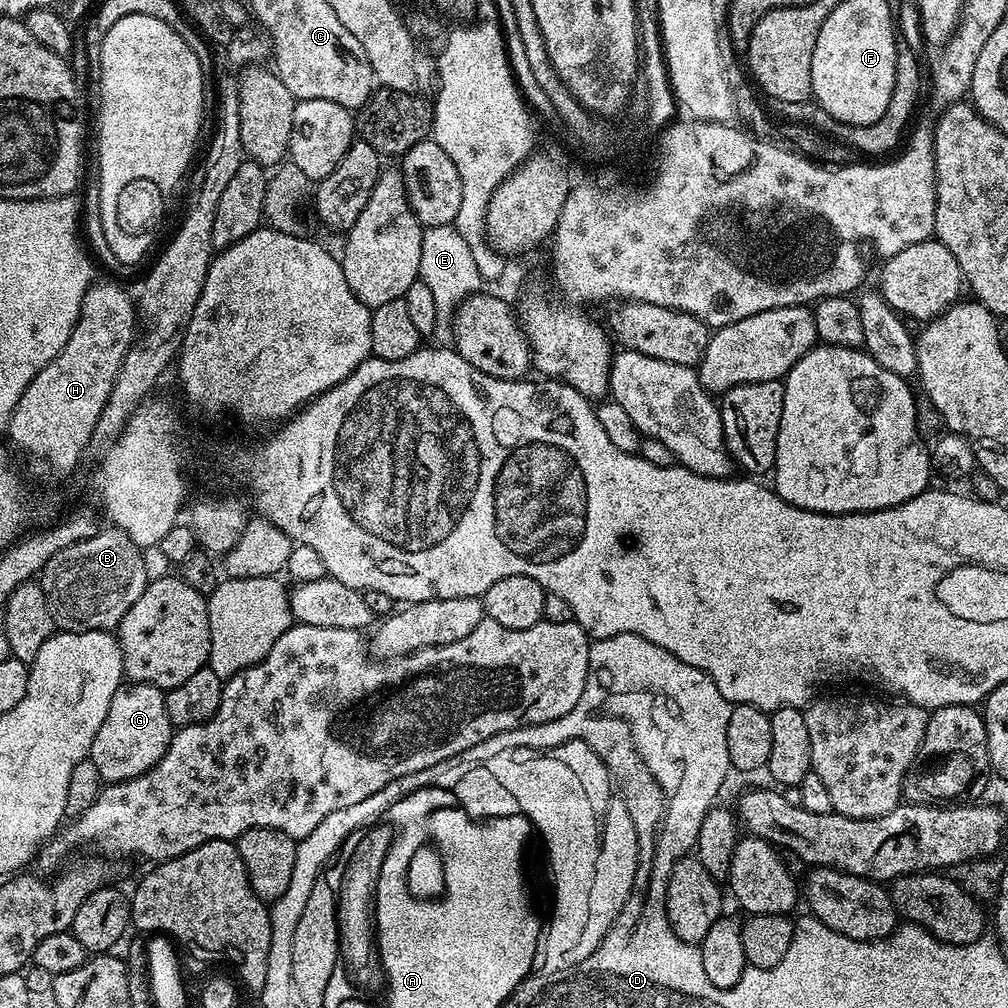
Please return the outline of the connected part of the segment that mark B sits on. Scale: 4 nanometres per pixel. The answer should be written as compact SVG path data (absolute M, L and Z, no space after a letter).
M101 527L94 538L86 538L58 550L50 562L46 562L38 582L46 594L46 606L54 618L57 629L66 632L106 632L119 629L122 618L148 585L150 573L144 565L145 553L120 528Z

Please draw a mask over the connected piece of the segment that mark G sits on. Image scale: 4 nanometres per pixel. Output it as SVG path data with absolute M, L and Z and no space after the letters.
M125 683L114 694L110 710L106 710L106 722L98 726L98 734L92 739L90 759L97 767L101 781L117 784L133 780L164 757L172 740L174 726L168 717L165 693L149 684Z

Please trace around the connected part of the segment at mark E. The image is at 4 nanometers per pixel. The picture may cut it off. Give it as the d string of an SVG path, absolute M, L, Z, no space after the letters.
M434 226L425 228L422 238L422 262L420 263L420 279L434 294L437 307L437 326L434 340L437 345L448 346L453 343L452 317L456 309L467 296L475 296L481 291L482 281L478 274L478 266L474 262L474 254L470 254L470 246L466 246L466 238L458 234L455 226Z

